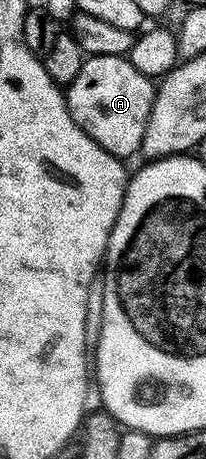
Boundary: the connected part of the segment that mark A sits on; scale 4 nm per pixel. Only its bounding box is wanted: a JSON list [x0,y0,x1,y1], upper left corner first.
[67,56,154,160]

